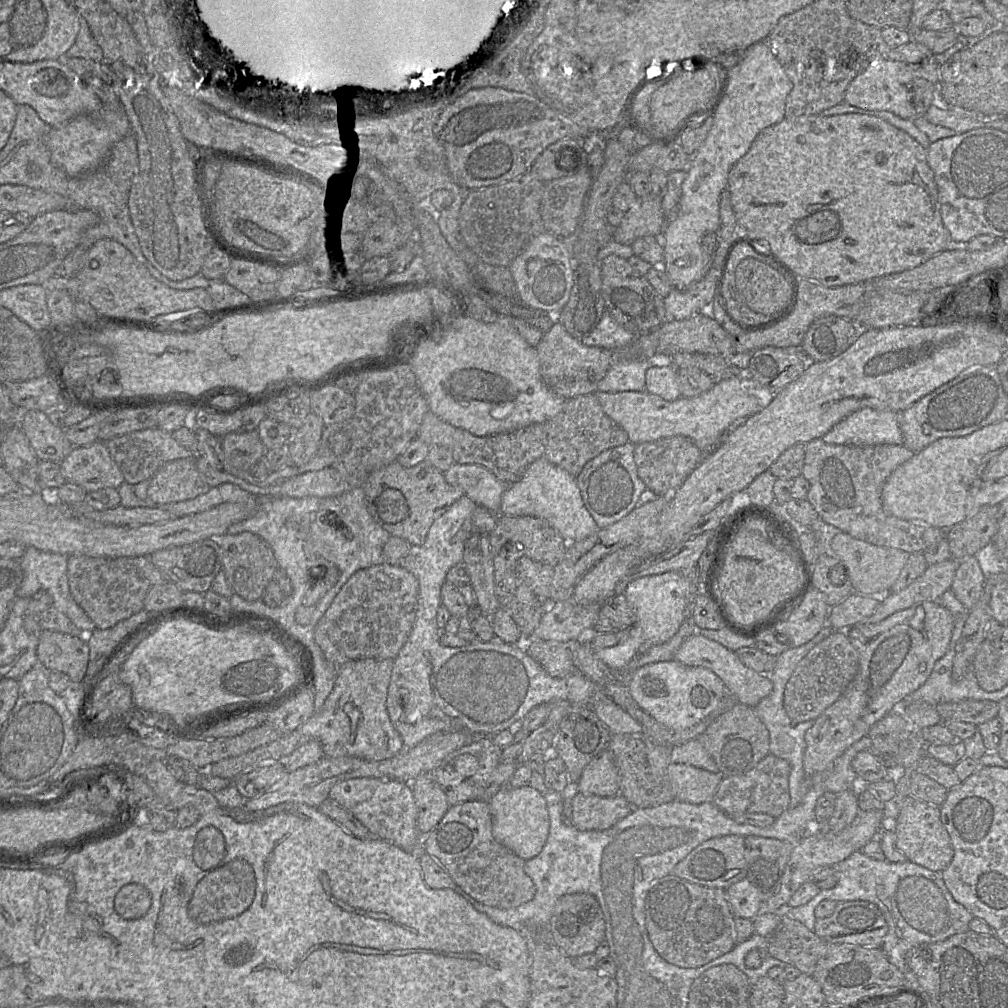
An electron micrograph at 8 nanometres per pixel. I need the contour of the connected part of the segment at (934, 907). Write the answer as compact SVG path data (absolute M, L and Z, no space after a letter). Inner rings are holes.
M862 851L854 852L836 864L834 869L838 875L835 887L820 890L802 906L786 908L786 914L814 931L814 910L824 900L837 903L862 900L874 903L888 925L881 948L889 961L903 973L906 979L906 984L903 985L909 989L920 989L917 977L906 962L906 954L910 949L922 944L941 942L952 935L970 930L969 925L974 916L953 898L945 885L942 872L931 871L909 860L901 863L875 860Z

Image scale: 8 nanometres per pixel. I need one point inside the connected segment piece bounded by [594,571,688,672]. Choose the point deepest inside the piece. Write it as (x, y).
(659, 601)

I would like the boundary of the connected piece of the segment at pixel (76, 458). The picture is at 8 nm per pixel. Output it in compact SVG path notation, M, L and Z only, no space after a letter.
M105 442L74 446L59 463L67 482L82 486L87 492L101 488L118 488L124 475L112 458Z

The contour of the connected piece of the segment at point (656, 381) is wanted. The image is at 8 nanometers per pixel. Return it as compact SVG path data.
M672 364L649 367L645 373L645 391L667 401L681 397L677 369Z

